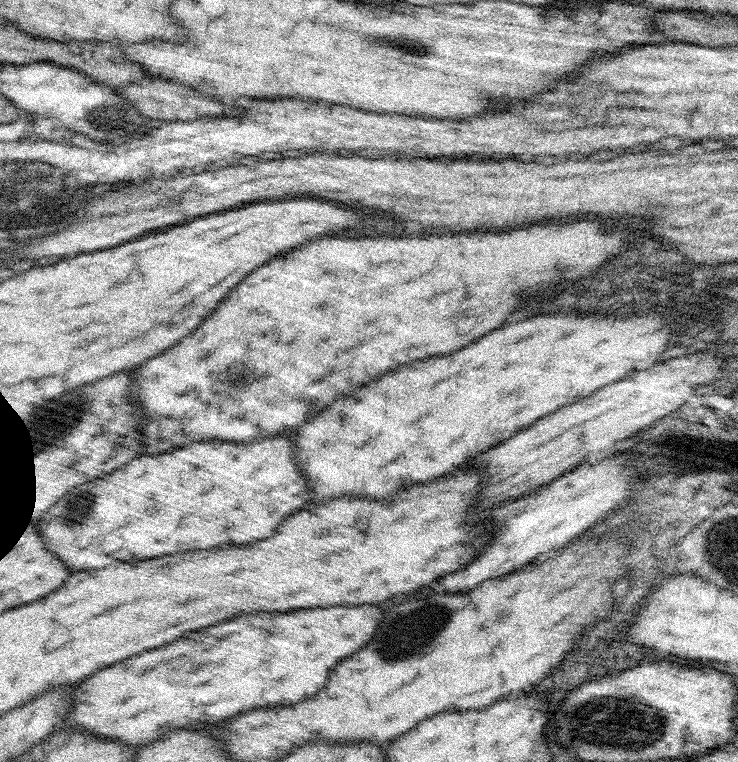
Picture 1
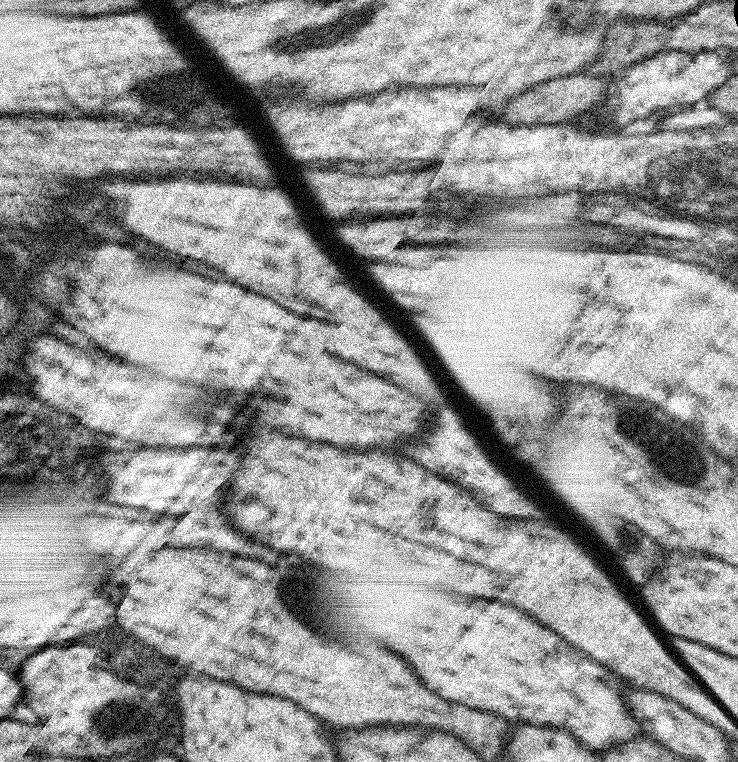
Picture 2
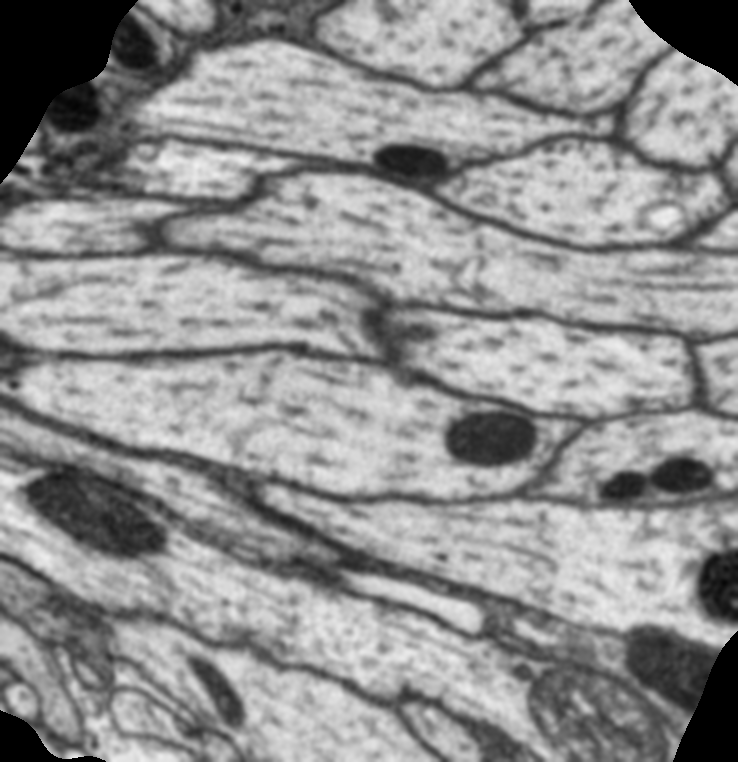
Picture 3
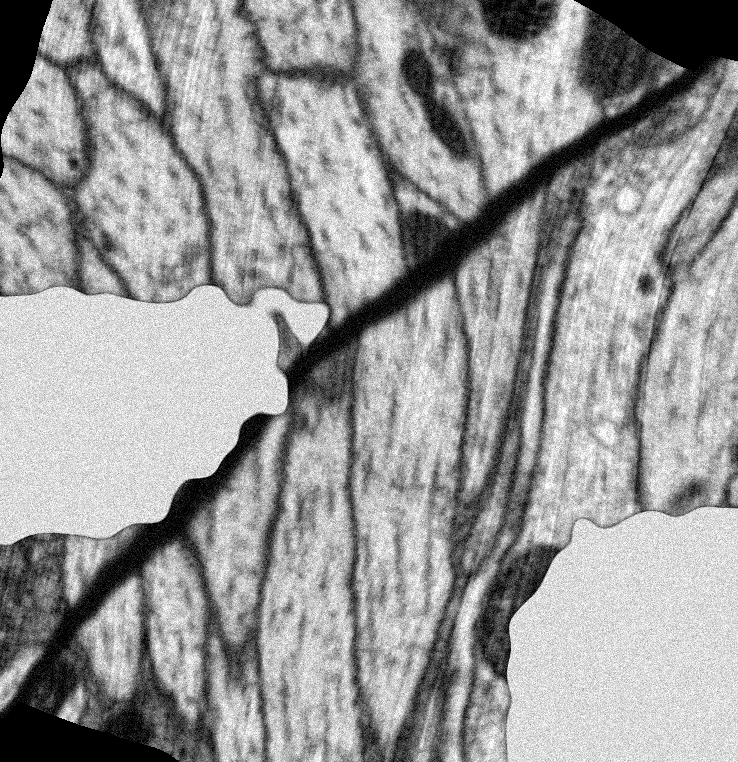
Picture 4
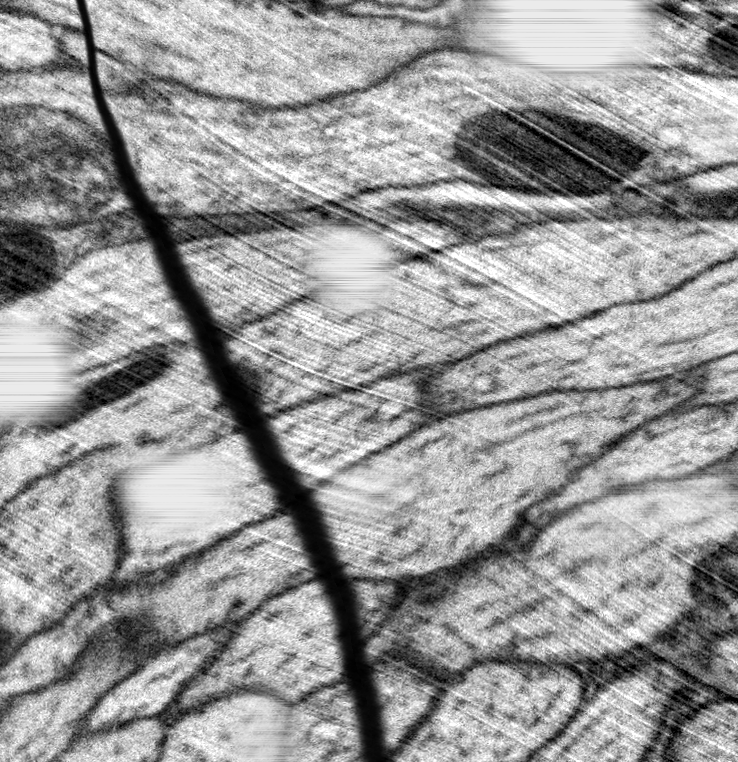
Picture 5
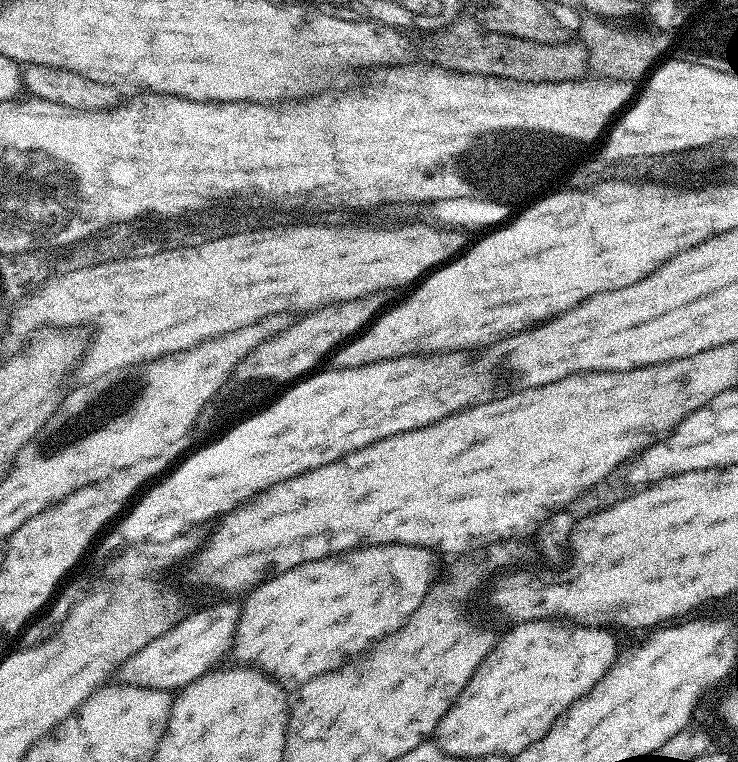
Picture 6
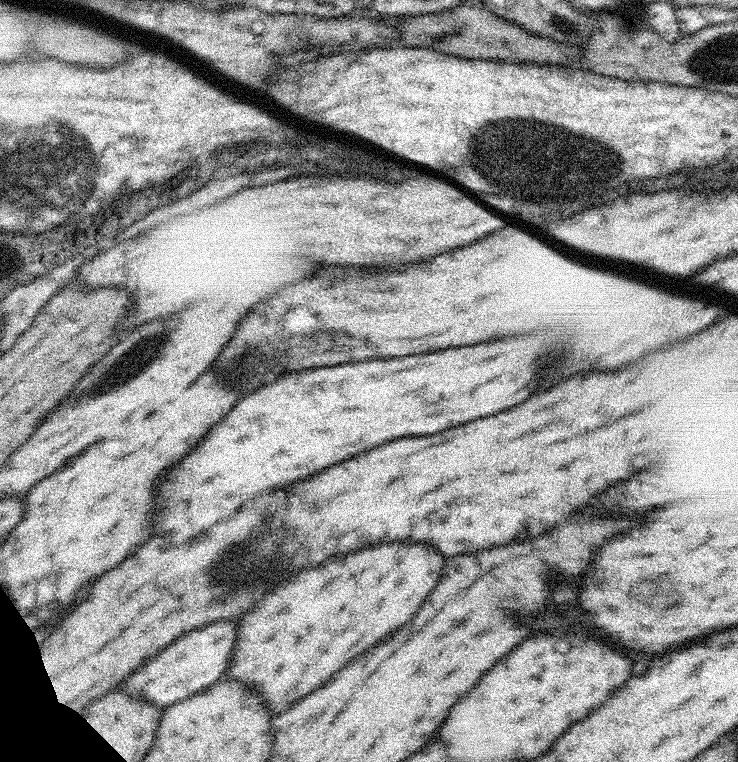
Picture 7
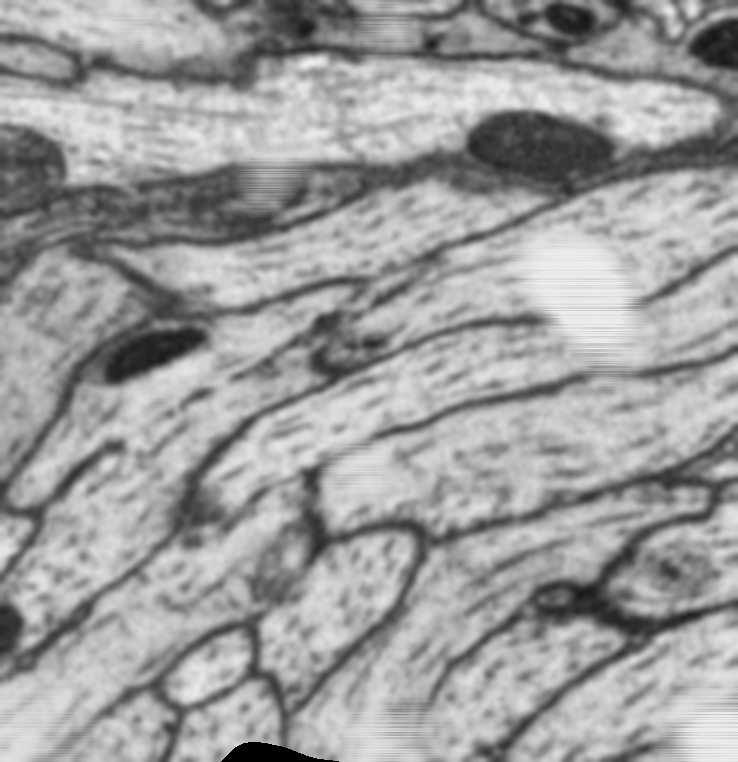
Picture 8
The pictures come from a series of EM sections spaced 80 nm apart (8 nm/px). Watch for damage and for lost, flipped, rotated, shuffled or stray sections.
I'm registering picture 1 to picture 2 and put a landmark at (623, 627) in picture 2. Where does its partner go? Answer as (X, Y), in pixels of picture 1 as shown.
(121, 622)

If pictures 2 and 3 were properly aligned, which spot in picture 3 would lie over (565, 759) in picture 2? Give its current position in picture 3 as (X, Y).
(698, 135)

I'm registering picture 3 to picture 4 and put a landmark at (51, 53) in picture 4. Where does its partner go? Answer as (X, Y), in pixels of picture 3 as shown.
(724, 163)

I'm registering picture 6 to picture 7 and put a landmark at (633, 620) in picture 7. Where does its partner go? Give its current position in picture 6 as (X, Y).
(634, 591)

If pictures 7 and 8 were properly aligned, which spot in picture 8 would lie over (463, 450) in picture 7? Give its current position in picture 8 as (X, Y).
(449, 436)

